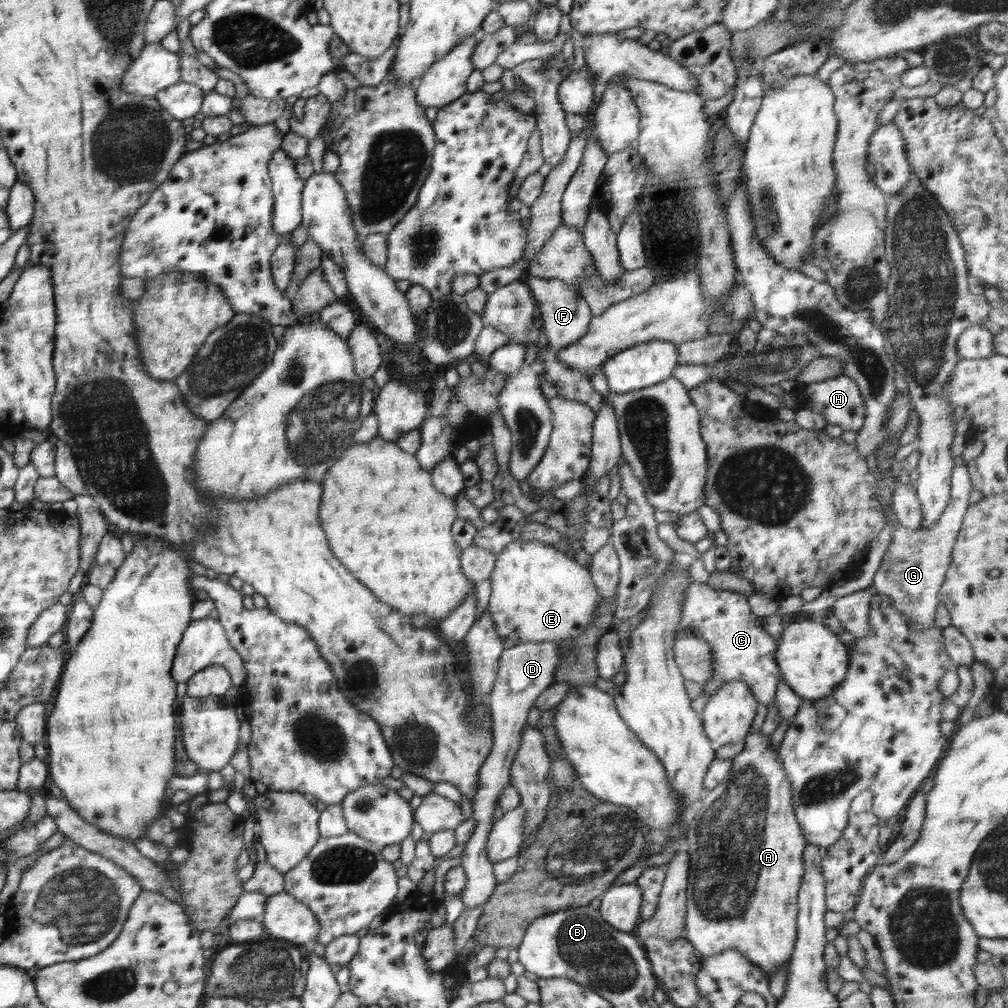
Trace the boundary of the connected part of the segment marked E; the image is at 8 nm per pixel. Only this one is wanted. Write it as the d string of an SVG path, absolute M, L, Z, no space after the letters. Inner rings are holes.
M518 539L495 556L488 611L504 648L526 642L576 639L589 628L600 600L591 572L565 553L538 540Z

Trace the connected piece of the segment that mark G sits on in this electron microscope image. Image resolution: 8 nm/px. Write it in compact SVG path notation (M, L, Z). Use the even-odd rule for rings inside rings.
M959 460L950 476L950 504L947 506L937 524L931 528L918 531L903 528L898 520L894 530L894 538L880 562L874 575L872 586L877 593L886 594L892 601L892 607L904 613L916 625L916 629L928 629L935 626L936 610L939 603L939 590L944 582L944 576L952 562L952 548L956 543L964 515L970 506L972 482L966 464Z

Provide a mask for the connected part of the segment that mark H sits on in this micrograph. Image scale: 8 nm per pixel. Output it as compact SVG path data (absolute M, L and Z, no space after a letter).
M840 376L806 386L801 408L813 411L844 431L858 433L865 418L864 400L854 379Z

